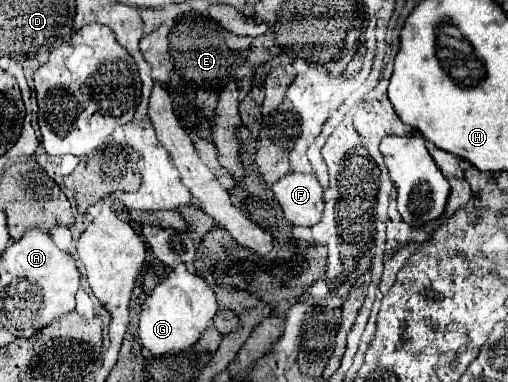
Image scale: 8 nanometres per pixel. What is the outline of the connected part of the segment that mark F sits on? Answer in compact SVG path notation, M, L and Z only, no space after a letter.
M289 172L273 182L271 190L291 224L313 226L321 220L323 188L313 174Z

